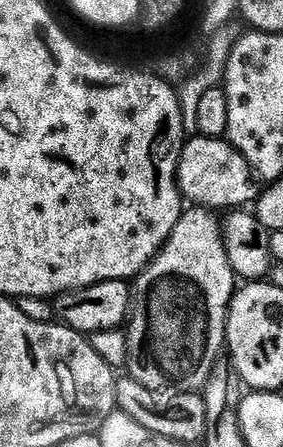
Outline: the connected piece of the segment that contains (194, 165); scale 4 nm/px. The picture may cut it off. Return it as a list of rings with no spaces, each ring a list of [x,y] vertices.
[[[196,135],[182,147],[181,163],[178,166],[178,188],[183,198],[193,206],[220,209],[240,209],[253,204],[259,194],[257,182],[247,159],[227,140],[204,138]]]

